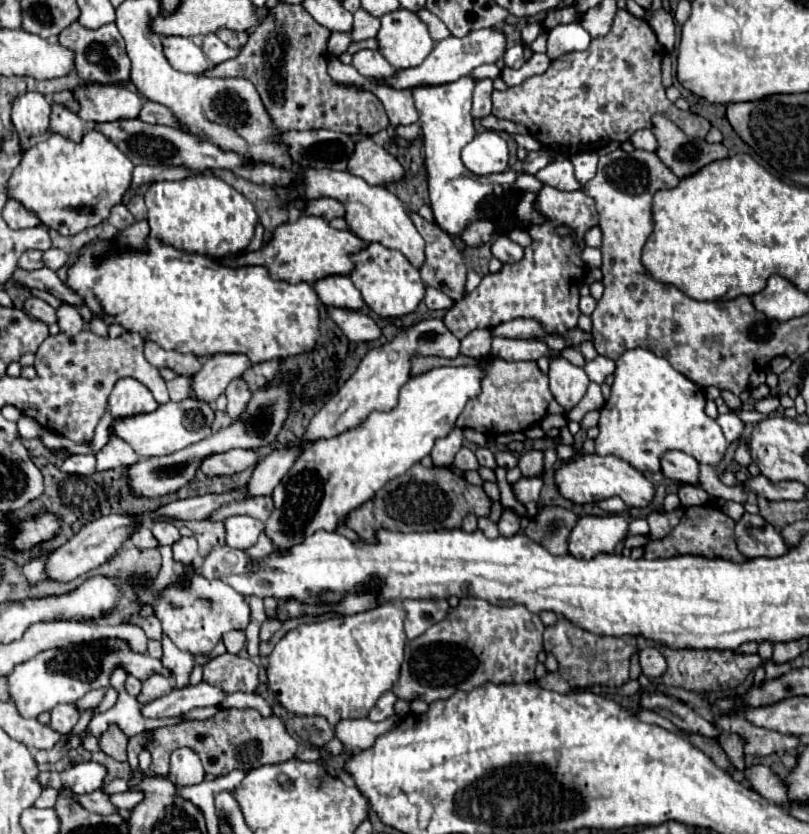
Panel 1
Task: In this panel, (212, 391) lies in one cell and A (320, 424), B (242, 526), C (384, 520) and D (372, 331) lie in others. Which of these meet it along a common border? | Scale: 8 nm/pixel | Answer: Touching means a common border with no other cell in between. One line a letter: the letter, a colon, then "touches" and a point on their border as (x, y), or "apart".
A: apart
B: apart
C: apart
D: apart

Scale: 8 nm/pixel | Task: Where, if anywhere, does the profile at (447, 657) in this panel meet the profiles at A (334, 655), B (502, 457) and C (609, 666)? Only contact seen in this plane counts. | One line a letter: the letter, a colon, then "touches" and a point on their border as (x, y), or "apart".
A: touches (401, 665)
B: apart
C: touches (542, 638)

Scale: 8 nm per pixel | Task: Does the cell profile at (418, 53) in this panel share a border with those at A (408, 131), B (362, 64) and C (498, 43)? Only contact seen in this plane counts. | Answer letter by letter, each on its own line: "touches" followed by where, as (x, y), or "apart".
A: apart
B: touches (387, 60)
C: touches (421, 61)

